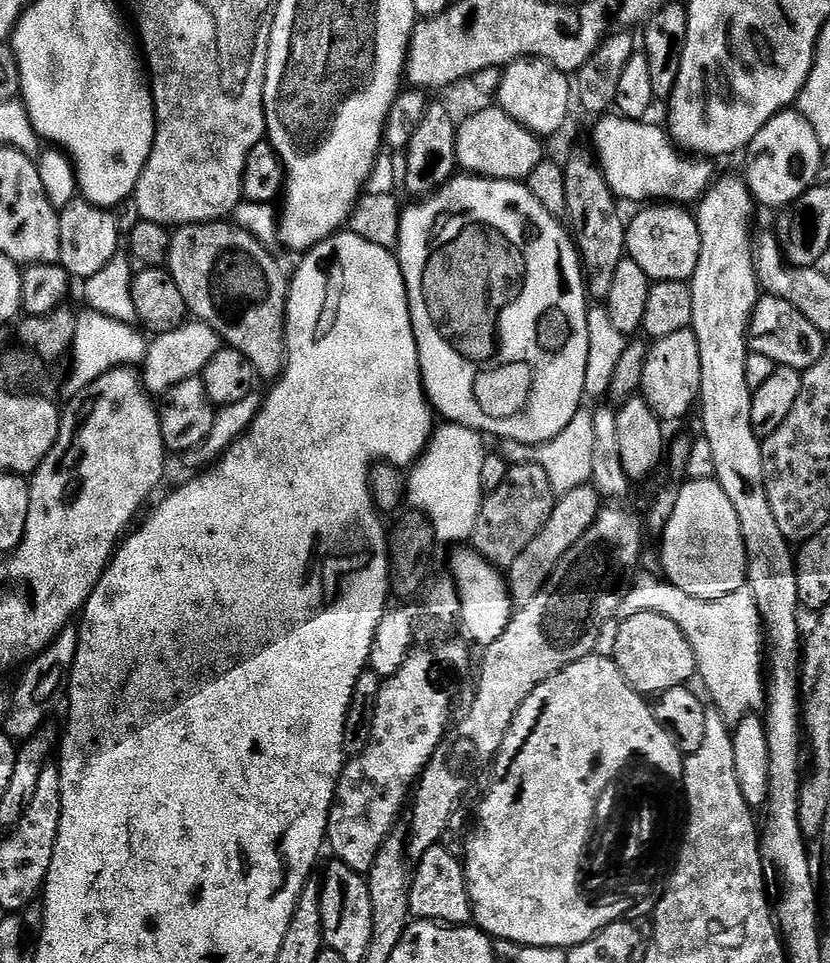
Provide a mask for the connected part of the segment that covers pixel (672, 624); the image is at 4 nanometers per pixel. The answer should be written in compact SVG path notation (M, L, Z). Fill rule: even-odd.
M646 610L623 619L614 640L612 656L625 675L645 696L667 693L695 677L694 650L677 621L663 611Z

